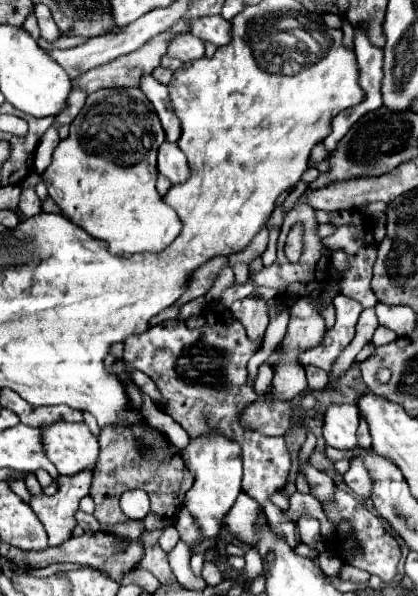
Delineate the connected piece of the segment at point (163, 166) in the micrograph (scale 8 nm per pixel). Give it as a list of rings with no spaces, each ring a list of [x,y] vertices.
[[[163,142],[163,146],[159,146],[159,154],[157,154],[157,170],[167,176],[173,184],[175,182],[183,182],[189,174],[189,166],[187,166],[187,158],[183,156],[183,152],[177,148],[177,144],[171,142]]]

